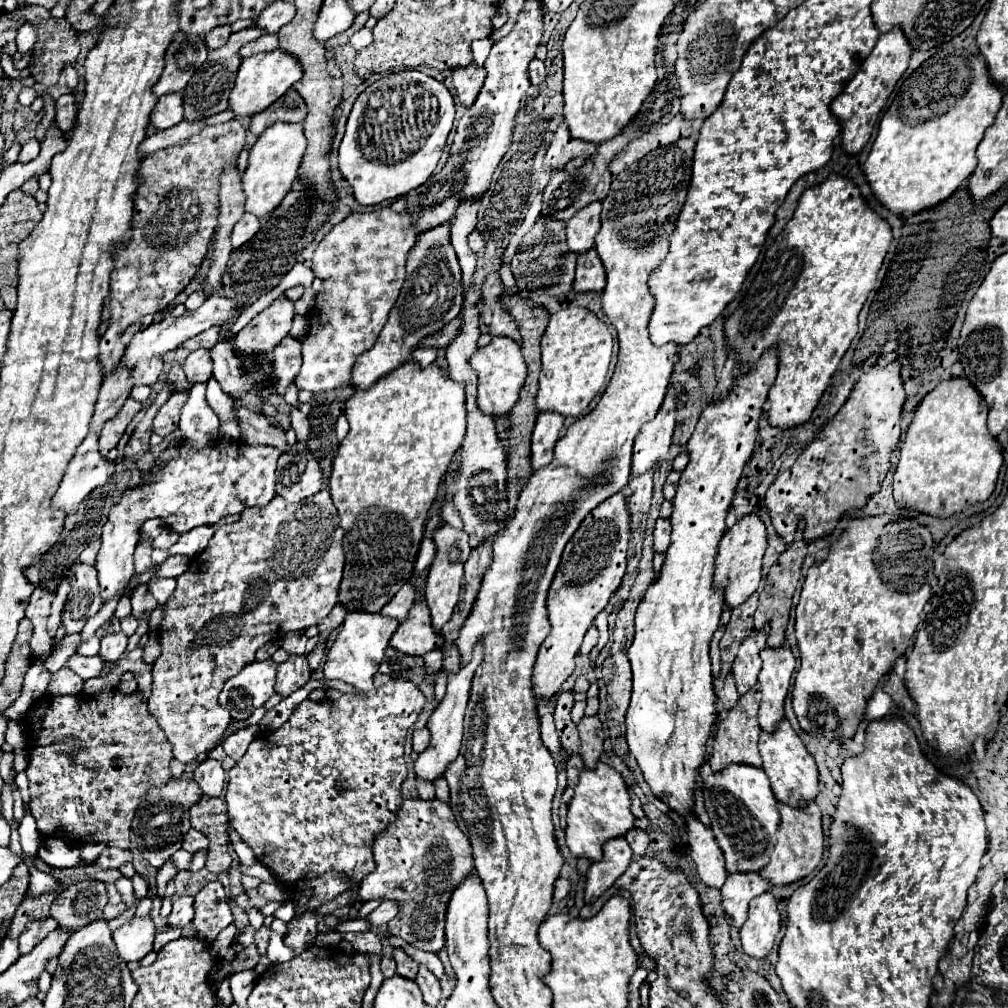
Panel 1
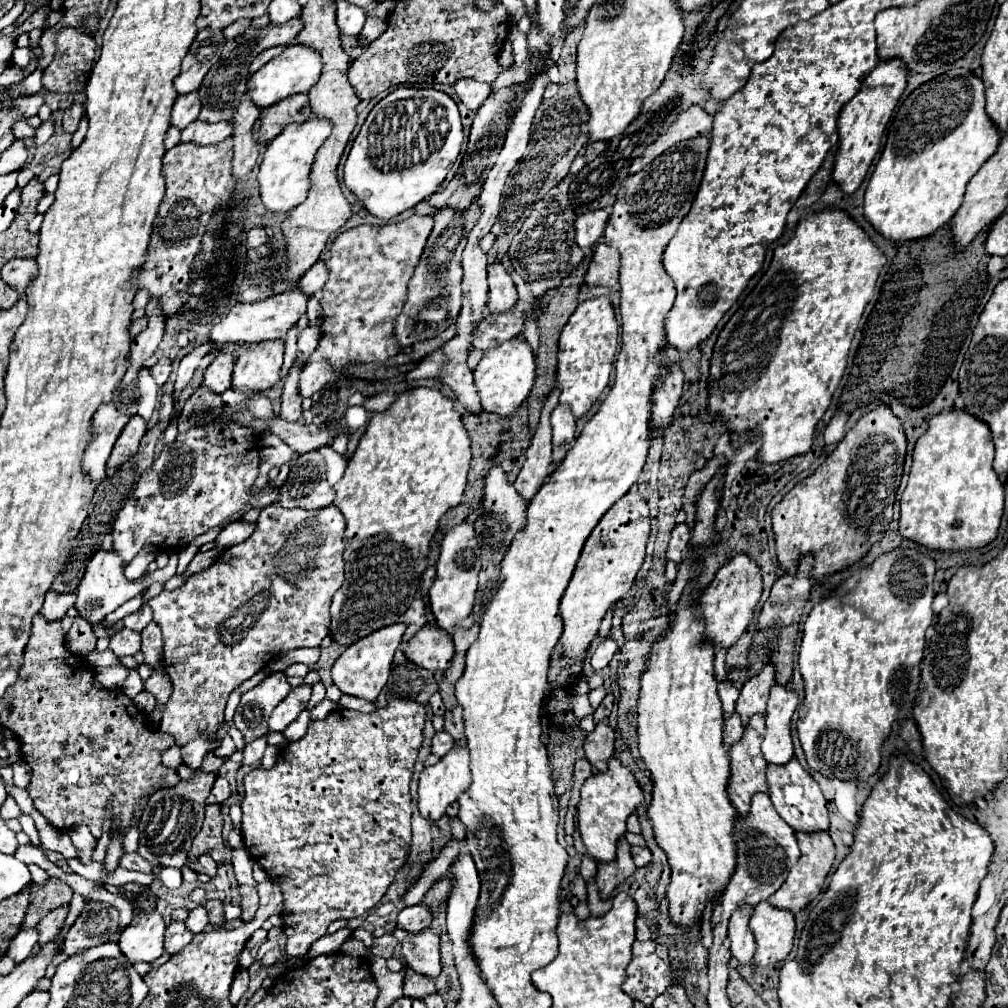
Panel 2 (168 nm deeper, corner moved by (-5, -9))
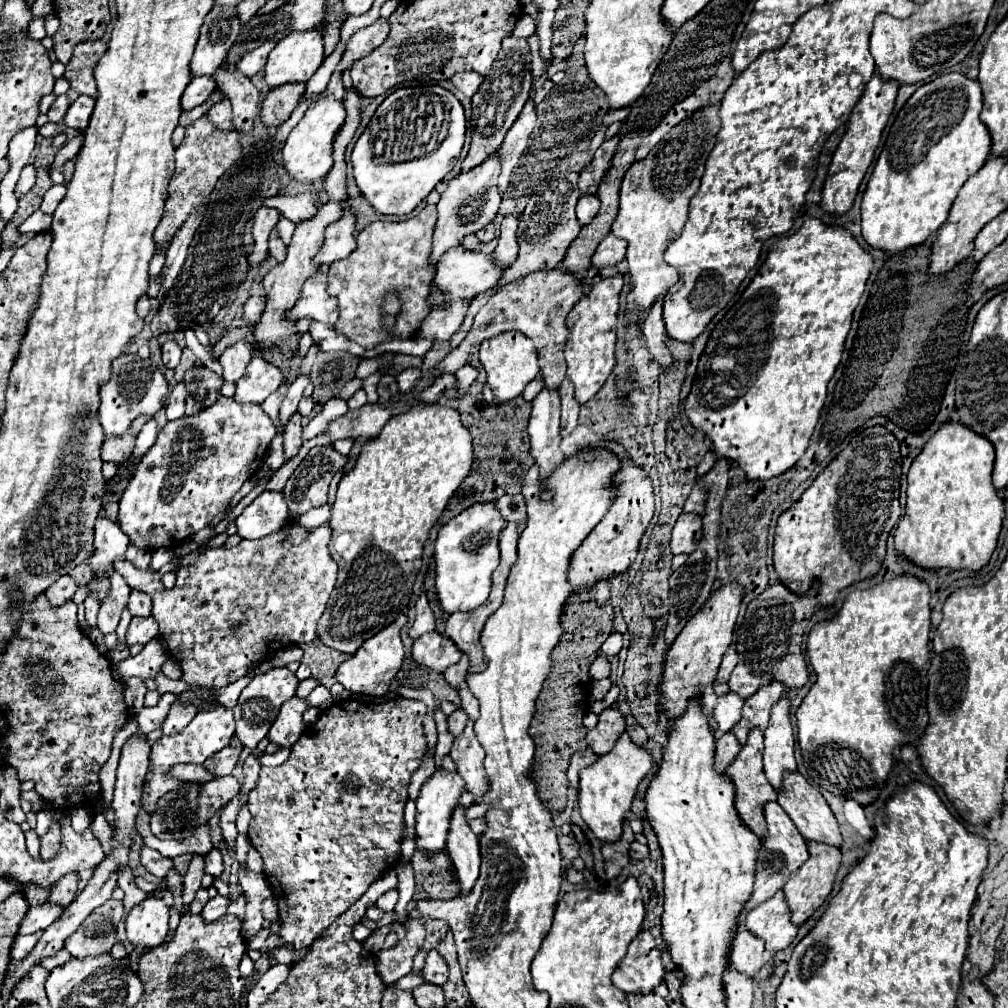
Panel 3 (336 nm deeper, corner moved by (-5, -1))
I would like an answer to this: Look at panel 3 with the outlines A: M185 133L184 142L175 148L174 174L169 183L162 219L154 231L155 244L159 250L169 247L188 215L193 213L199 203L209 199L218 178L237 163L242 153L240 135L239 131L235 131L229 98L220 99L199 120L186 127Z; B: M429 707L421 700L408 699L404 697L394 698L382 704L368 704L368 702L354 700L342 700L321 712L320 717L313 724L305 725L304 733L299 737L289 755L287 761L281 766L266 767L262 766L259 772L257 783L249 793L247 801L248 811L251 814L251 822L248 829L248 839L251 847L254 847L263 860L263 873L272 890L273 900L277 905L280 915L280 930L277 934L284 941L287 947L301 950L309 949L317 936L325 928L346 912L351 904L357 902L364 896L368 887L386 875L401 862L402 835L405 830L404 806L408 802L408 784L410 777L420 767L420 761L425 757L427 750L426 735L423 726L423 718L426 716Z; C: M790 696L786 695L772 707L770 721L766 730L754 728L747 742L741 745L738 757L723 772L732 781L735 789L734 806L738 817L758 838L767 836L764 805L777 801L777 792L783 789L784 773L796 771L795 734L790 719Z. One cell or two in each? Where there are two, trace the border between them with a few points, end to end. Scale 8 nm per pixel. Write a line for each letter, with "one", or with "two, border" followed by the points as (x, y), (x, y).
A: two, border (207, 113), (207, 117), (215, 126), (234, 131)
B: one
C: two, border (763, 731), (763, 774), (776, 792)

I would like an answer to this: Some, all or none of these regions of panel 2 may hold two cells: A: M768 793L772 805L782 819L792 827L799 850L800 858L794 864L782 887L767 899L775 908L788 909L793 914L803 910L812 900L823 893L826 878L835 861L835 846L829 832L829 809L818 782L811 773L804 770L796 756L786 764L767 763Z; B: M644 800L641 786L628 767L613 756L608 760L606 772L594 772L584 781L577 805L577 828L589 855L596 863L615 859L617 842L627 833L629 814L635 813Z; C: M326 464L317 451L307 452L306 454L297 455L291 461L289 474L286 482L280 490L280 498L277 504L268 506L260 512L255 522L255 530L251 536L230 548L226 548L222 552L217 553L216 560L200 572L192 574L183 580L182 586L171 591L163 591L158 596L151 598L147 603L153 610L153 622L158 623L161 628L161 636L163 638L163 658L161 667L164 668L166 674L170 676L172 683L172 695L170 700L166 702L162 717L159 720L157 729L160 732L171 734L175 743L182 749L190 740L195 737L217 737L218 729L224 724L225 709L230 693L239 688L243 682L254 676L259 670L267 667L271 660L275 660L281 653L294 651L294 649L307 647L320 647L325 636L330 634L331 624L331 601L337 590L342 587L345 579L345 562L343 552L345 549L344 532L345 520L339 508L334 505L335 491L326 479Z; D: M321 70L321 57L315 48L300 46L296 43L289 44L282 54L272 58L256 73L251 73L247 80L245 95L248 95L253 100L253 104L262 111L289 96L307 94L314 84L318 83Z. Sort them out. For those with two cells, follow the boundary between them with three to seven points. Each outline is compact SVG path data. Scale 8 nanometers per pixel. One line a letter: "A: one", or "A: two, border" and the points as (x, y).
A: two, border (795, 831), (811, 831), (826, 831)
B: one
C: two, border (277, 503), (287, 508), (301, 507), (311, 510), (316, 510), (329, 503), (333, 503)
D: one

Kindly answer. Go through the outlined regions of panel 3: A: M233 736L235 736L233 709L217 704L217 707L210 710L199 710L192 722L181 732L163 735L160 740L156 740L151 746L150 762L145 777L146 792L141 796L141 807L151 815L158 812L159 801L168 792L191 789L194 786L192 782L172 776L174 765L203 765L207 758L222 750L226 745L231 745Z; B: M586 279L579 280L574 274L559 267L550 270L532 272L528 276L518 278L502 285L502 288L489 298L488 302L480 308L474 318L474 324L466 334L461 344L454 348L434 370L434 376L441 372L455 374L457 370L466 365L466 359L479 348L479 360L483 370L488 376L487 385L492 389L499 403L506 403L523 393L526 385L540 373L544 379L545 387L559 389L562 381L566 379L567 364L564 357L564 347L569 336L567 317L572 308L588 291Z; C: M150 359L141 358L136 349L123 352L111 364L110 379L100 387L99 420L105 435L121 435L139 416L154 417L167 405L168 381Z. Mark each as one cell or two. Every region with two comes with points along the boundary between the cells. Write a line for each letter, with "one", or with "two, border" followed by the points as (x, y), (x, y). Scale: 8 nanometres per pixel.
A: one
B: two, border (479, 347), (487, 338), (501, 331), (520, 331), (533, 341), (537, 351), (539, 372)
C: one

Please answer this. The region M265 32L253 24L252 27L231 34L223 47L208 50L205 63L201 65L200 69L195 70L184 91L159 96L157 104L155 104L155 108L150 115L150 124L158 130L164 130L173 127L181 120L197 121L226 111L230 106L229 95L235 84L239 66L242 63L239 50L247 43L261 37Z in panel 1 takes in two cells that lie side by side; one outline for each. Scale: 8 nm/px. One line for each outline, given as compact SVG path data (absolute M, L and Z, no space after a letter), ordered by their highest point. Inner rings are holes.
M253 24L252 27L244 28L242 31L231 34L223 47L208 50L208 57L205 63L201 65L200 69L195 70L189 83L182 91L184 95L184 120L197 121L206 119L228 109L230 106L229 95L235 84L239 66L242 63L239 50L247 43L261 37L265 32Z
M182 92L159 96L150 115L150 124L158 130L169 129L184 120L184 95Z

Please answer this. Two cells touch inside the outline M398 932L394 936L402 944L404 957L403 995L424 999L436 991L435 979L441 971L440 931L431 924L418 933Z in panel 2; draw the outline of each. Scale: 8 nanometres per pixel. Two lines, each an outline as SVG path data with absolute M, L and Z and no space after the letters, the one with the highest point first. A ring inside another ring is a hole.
M431 924L421 932L411 933L398 930L394 934L398 943L402 944L404 964L410 966L419 975L437 979L441 971L441 938L439 929Z
M403 965L405 970L403 995L412 998L424 999L428 994L436 991L435 979L429 976L419 975L419 972L413 971L410 966Z

